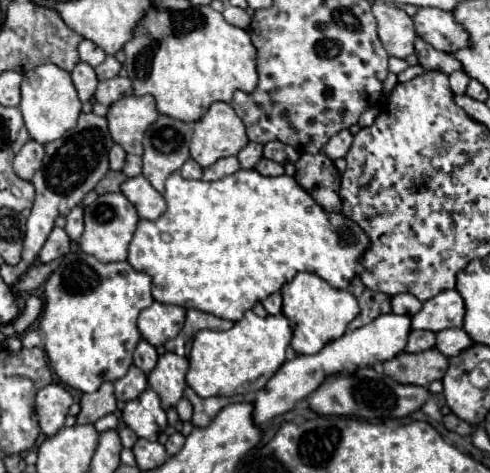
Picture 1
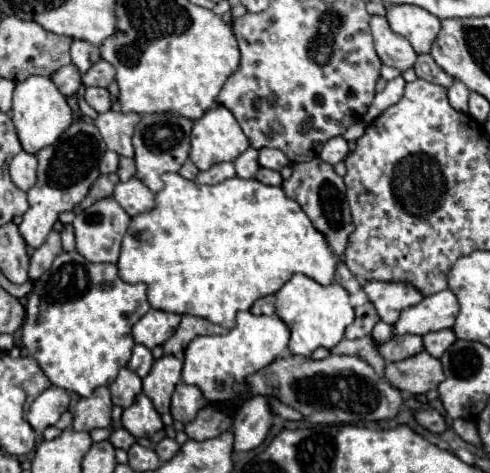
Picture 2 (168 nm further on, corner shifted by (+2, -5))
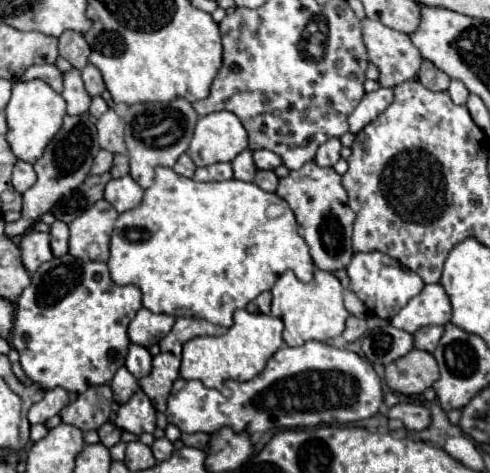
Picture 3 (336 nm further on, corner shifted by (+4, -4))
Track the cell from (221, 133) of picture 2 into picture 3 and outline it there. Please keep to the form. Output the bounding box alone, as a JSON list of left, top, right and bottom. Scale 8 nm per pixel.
[187,111,247,167]

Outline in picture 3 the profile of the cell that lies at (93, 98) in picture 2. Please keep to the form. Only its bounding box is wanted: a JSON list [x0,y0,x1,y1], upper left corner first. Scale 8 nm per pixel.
[61,69,91,115]

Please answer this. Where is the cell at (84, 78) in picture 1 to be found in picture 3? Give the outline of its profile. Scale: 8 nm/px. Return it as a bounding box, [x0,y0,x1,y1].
[21,65,63,93]

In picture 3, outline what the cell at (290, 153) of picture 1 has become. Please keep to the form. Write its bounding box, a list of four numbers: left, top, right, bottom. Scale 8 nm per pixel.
[253,149,283,169]

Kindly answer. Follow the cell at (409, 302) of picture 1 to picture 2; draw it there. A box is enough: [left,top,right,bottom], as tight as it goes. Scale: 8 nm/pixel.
[363,280,423,324]

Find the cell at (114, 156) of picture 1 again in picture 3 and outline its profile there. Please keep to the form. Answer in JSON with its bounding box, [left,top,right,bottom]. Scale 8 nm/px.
[91,149,113,175]

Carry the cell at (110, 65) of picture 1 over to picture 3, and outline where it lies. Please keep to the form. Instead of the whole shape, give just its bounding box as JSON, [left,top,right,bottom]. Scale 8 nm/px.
[81,65,105,95]

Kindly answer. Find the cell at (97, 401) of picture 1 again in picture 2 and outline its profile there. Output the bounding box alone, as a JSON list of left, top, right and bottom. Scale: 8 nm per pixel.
[73,386,111,430]

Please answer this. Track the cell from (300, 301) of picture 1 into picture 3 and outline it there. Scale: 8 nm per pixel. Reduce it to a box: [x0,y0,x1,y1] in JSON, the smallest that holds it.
[271,271,349,347]

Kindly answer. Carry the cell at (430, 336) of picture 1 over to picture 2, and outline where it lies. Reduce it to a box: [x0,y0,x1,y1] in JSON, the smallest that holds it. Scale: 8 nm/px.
[377,334,423,362]

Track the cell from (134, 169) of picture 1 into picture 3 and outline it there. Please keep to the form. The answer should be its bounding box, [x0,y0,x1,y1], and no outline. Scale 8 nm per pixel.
[111,155,129,177]

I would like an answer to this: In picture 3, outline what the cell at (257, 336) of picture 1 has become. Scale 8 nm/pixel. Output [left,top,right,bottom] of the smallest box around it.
[181,309,283,387]

